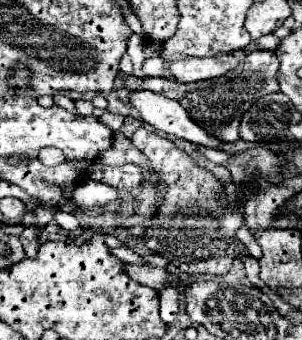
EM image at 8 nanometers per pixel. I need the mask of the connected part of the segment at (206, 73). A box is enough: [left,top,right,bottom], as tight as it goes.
[169,55,237,83]

